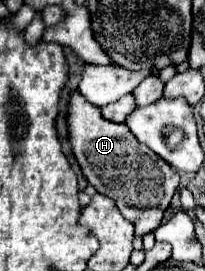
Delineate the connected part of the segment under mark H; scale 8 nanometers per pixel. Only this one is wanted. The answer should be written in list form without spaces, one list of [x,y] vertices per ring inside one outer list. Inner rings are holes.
[[[78,90],[70,92],[66,124],[68,142],[88,184],[92,184],[96,192],[116,202],[124,218],[134,224],[136,236],[142,238],[154,232],[160,226],[164,212],[170,206],[170,200],[180,184],[178,172],[160,156],[156,156],[146,144],[138,142],[126,124],[104,120],[100,108],[82,98]]]

